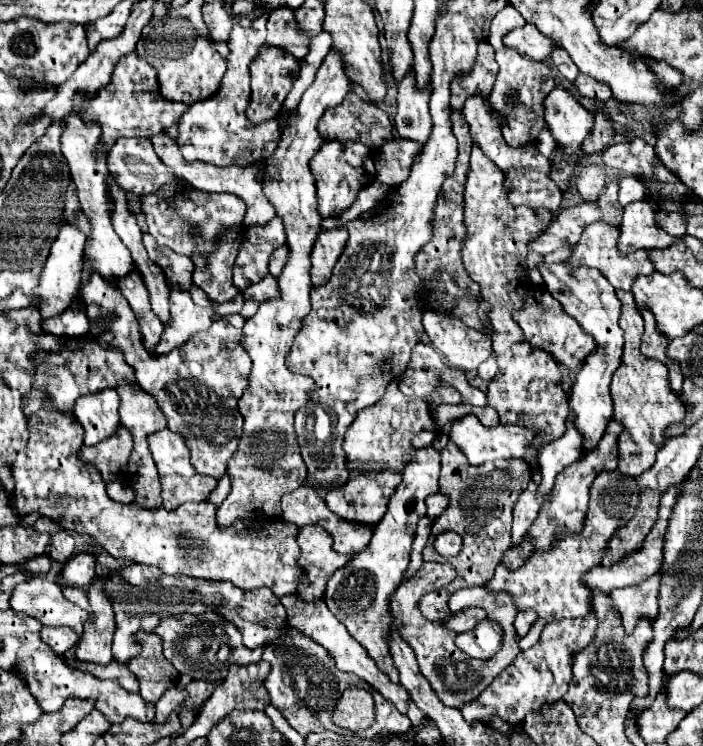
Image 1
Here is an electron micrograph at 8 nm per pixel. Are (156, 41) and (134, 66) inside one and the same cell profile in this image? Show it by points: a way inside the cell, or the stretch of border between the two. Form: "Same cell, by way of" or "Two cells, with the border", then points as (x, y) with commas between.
Two cells, with the border (135, 51), (139, 53), (141, 57), (144, 57), (144, 60), (147, 60), (158, 71), (160, 94), (166, 100), (189, 105)

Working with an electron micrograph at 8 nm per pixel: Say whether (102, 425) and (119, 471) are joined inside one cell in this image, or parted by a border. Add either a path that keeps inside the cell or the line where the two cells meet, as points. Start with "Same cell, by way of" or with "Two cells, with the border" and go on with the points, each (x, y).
Two cells, with the border (83, 445), (95, 446), (96, 444), (99, 444), (102, 440), (108, 439), (110, 436), (113, 436), (113, 433), (116, 433), (117, 425), (120, 423)

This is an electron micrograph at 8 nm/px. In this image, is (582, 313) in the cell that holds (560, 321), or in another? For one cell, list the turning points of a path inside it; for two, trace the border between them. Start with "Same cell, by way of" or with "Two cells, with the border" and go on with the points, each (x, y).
Two cells, with the border (552, 295), (560, 302), (562, 308), (576, 320), (580, 328), (583, 328), (584, 332), (594, 339)

